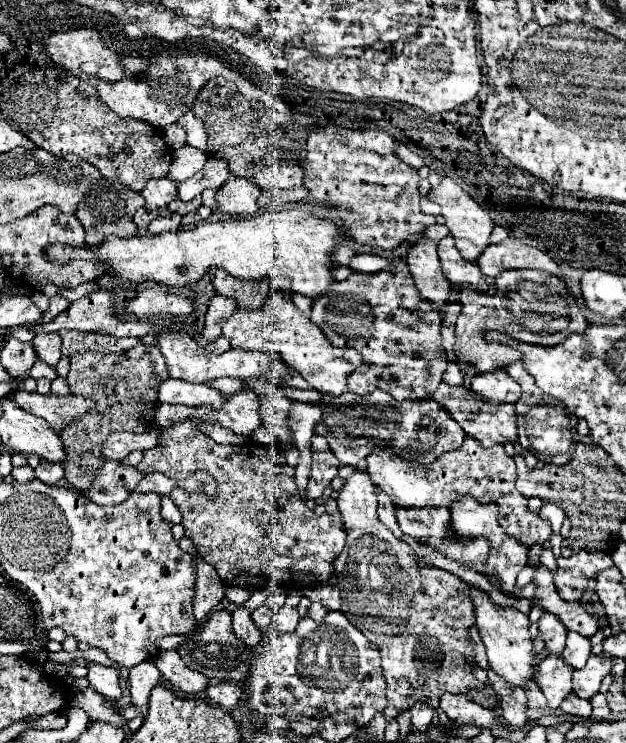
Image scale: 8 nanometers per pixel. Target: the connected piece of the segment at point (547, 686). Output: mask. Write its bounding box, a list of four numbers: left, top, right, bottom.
[536,656,574,708]

